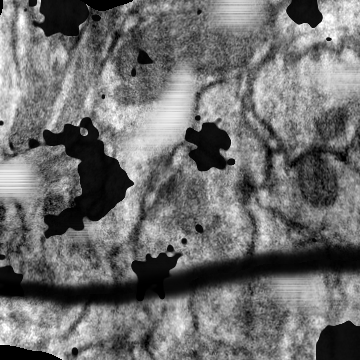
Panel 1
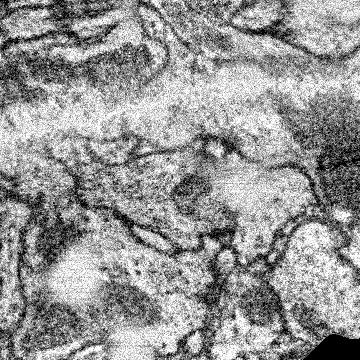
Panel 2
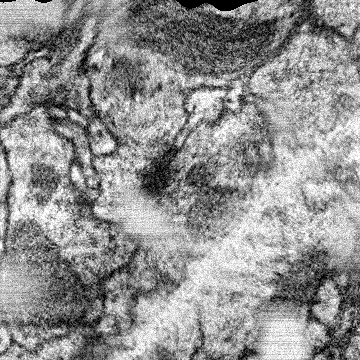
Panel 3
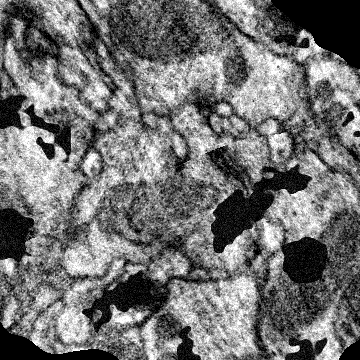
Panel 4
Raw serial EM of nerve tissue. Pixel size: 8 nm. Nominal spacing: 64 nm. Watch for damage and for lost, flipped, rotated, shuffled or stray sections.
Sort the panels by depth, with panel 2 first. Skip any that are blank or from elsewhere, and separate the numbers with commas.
2, 1, 3, 4

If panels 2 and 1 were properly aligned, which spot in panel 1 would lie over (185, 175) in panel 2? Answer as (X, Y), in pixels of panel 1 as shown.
(172, 218)

